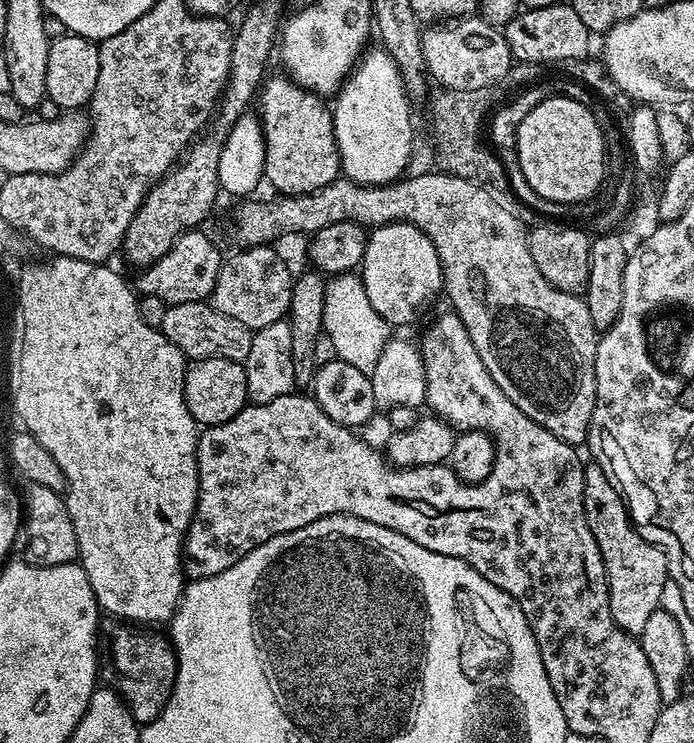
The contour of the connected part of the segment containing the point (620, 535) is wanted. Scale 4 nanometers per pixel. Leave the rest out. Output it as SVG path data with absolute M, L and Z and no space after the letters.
M589 463L584 470L586 522L590 526L590 534L594 534L594 542L598 542L598 550L606 566L610 614L623 632L639 637L650 619L650 614L654 614L661 607L660 599L664 596L664 587L669 587L670 584L666 554L658 546L646 542L642 534L638 534L619 487L614 483L613 477L597 464Z

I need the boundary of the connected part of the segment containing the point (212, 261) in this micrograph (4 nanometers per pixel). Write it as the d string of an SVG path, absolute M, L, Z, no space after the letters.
M204 230L184 232L165 256L160 256L158 262L139 273L140 277L134 280L134 284L143 295L162 298L162 302L167 305L204 302L212 295L221 263L222 255Z

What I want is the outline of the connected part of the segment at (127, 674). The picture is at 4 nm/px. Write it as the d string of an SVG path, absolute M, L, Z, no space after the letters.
M120 626L120 629L112 636L112 664L120 675L119 691L122 693L128 709L137 724L143 726L149 724L166 706L166 702L172 697L174 682L176 681L176 649L167 635L159 636L156 630L141 630L136 626Z

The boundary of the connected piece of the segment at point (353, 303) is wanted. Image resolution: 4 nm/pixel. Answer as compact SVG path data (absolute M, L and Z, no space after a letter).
M336 274L327 281L326 310L324 311L323 335L332 343L332 348L339 359L350 366L371 374L382 358L382 350L390 339L390 325L374 310L366 296L361 277L356 274Z

